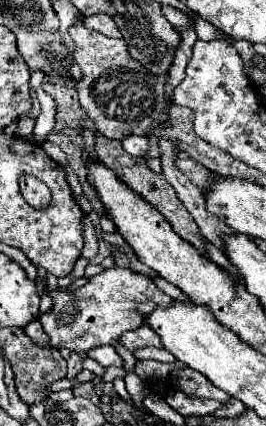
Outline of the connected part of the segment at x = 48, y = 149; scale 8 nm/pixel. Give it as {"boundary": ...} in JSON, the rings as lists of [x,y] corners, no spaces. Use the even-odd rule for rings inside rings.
{"boundary":[[[43,142],[43,152],[51,158],[51,160],[55,160],[57,164],[61,164],[61,166],[67,166],[67,156],[65,156],[65,152],[57,146],[57,144],[53,144],[53,142]]]}

